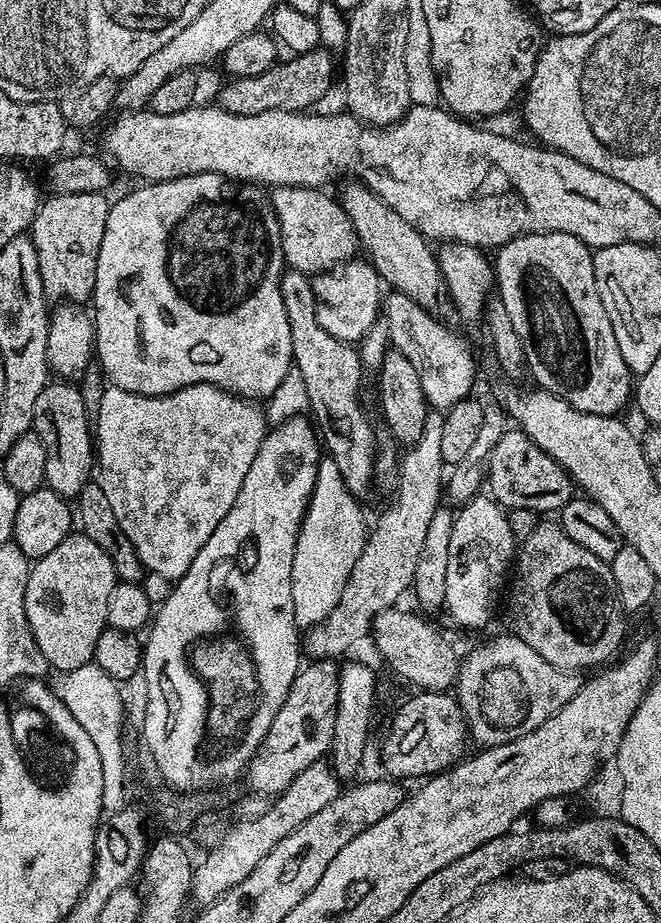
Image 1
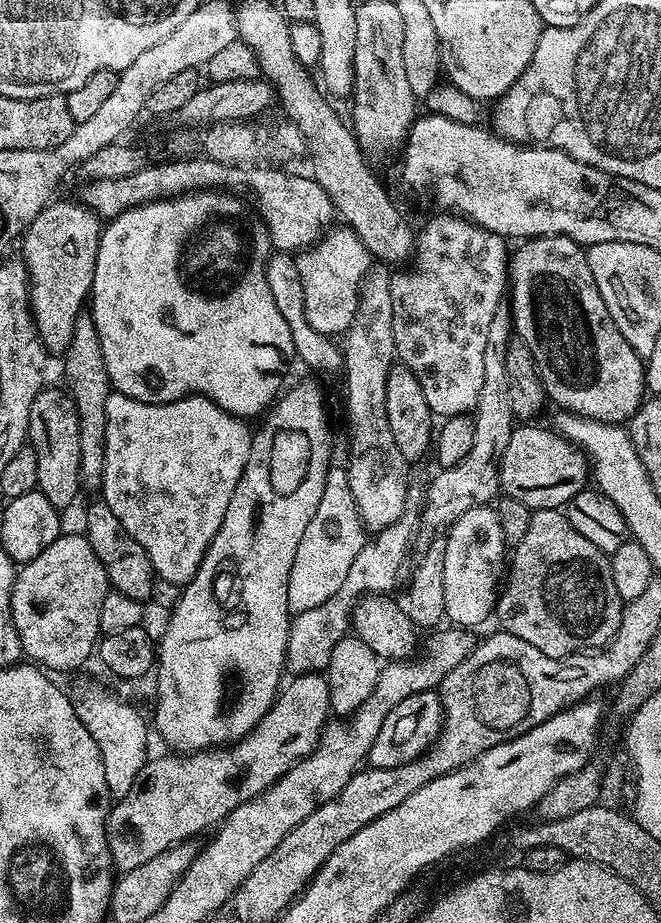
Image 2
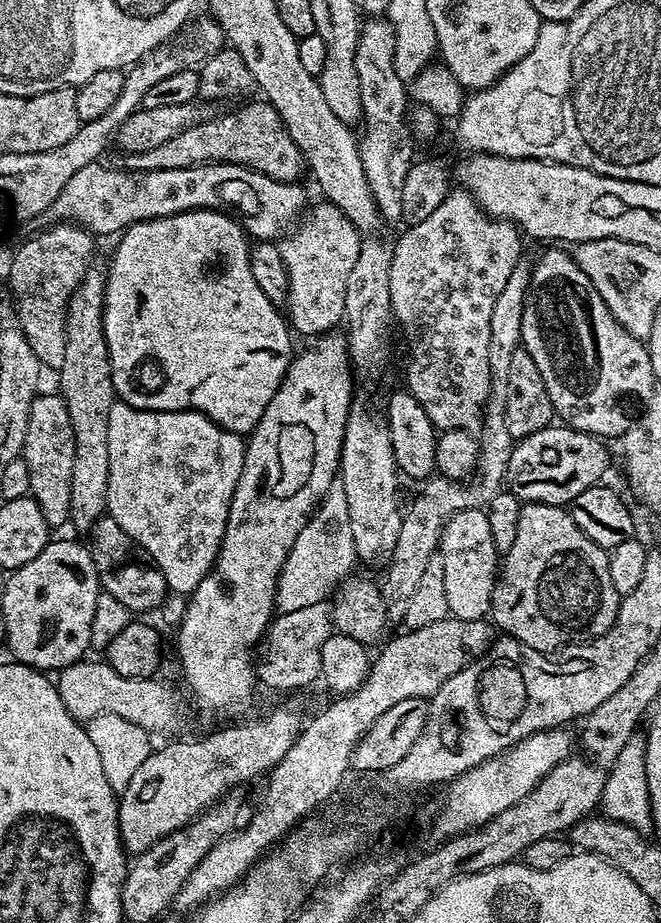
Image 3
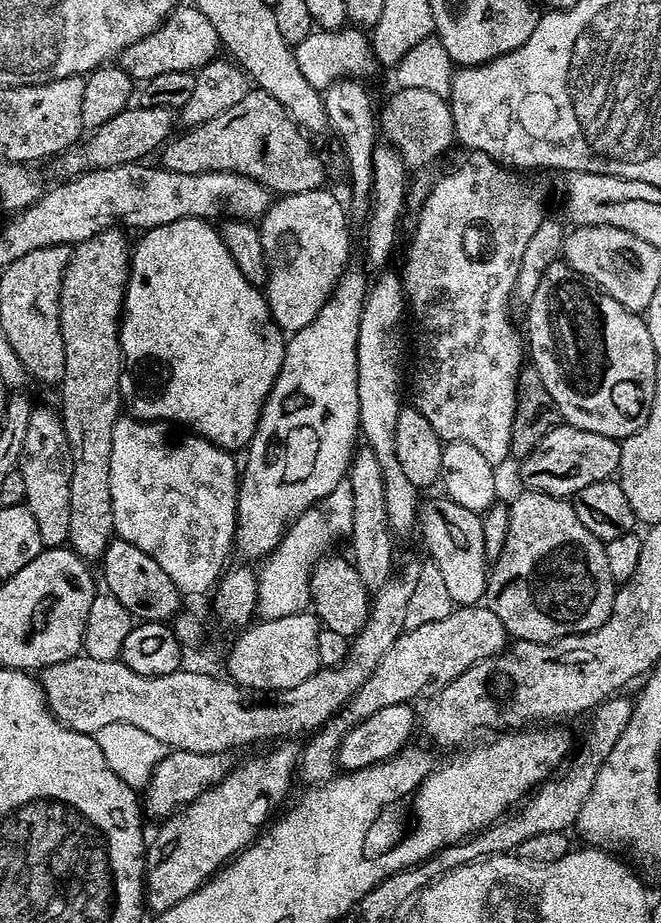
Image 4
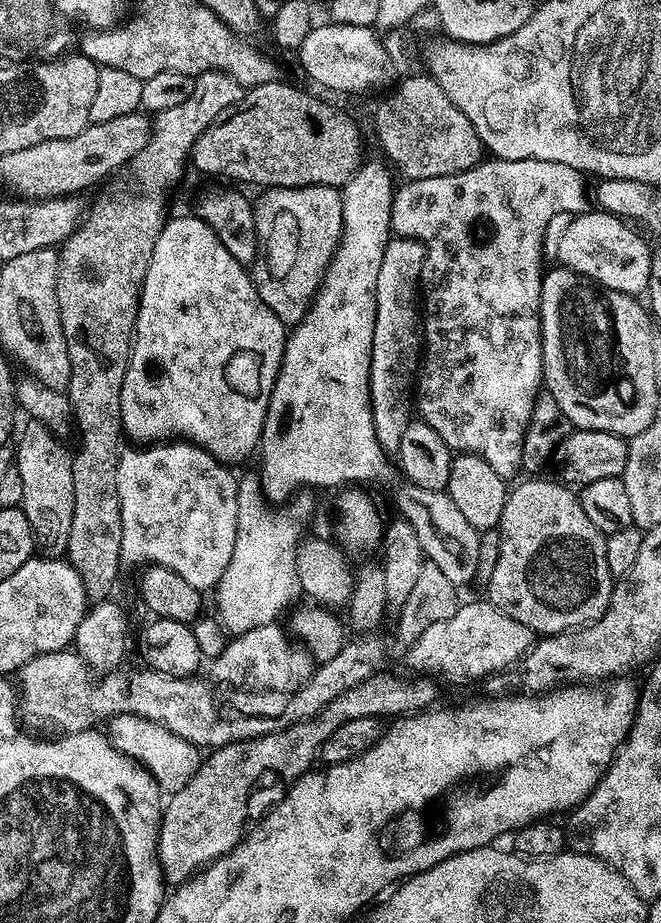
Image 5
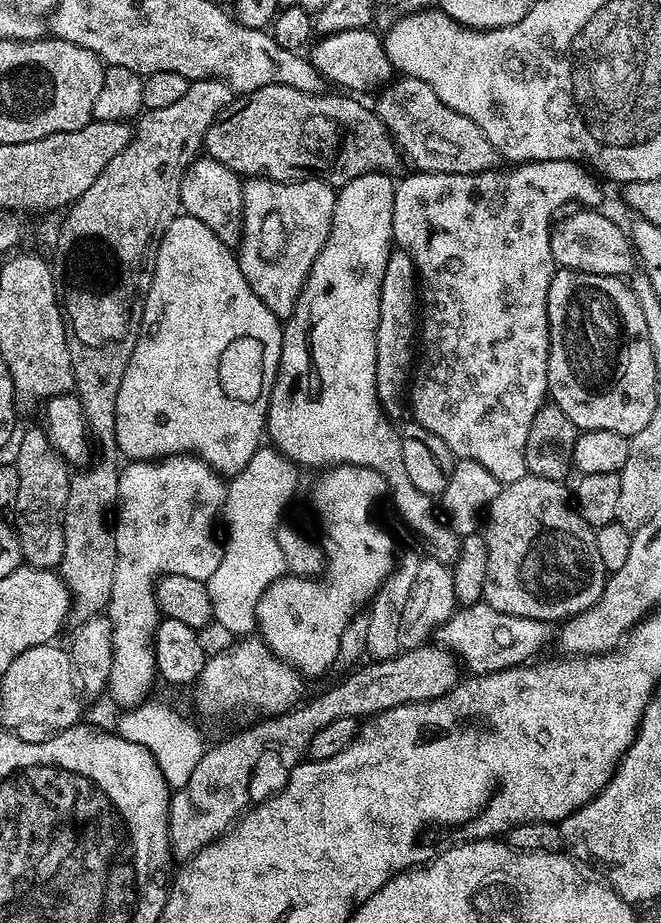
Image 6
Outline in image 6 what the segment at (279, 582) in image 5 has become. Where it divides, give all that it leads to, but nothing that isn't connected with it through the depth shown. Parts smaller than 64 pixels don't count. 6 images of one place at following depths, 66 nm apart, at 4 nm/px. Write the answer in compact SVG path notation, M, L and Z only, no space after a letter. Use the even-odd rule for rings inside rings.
M264 444L242 471L227 483L222 520L228 523L228 528L223 541L222 562L218 562L218 570L214 570L214 574L206 577L206 583L213 621L226 626L235 638L248 638L257 631L256 603L273 581L285 575L282 548L276 540L279 526L276 502L291 498L298 484L297 471L297 465L289 457Z

